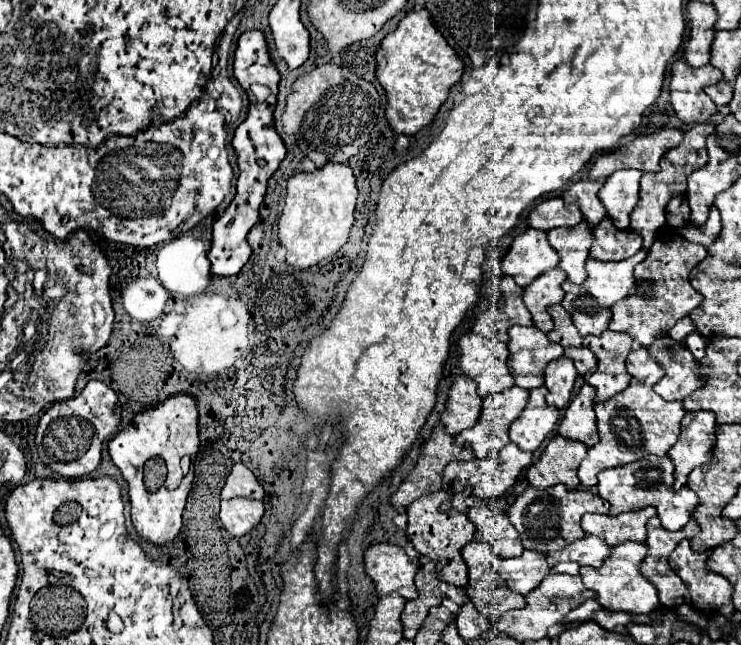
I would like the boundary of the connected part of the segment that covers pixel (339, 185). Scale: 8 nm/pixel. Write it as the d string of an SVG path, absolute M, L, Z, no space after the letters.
M326 163L312 173L296 173L288 179L286 205L278 223L280 243L286 247L286 263L306 269L334 255L346 241L354 223L356 177L346 163Z

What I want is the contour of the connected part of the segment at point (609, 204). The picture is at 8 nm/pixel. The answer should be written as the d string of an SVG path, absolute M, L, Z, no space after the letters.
M620 169L612 173L600 189L600 201L606 205L608 217L614 219L618 229L630 227L630 213L640 199L640 177L642 171L638 169Z

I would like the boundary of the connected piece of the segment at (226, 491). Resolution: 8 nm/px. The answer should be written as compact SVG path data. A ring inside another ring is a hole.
M242 463L234 465L220 493L220 499L234 499L234 497L250 497L258 501L264 499L264 489L260 487L256 475Z

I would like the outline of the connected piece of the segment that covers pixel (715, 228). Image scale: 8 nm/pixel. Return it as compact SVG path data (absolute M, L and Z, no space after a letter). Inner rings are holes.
M712 205L710 209L710 217L702 227L680 227L678 229L688 241L694 243L702 243L702 245L712 245L720 233L720 213L718 209Z

